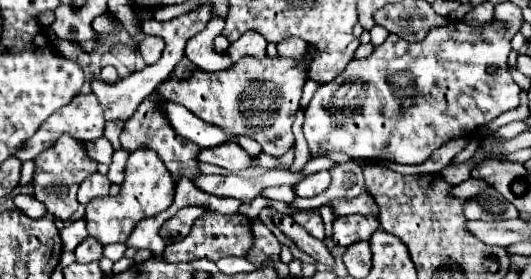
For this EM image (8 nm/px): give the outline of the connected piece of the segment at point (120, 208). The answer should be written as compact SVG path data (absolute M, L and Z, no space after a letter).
M140 148L130 154L126 162L126 178L122 184L122 190L118 196L106 196L106 198L96 198L86 206L86 220L88 220L88 232L92 238L98 242L114 244L114 242L126 242L128 234L134 230L134 226L146 218L146 216L156 216L158 212L166 210L172 204L174 196L174 182L170 178L170 172L166 166L162 166L162 160L154 150Z

